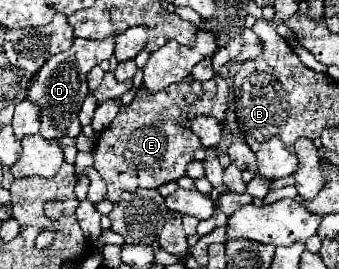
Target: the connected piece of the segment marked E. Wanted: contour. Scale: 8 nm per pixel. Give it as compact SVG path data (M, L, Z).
M194 76L178 84L170 84L164 90L148 92L138 88L134 100L120 108L114 122L96 140L94 168L106 182L106 200L118 202L120 194L136 188L158 188L170 180L178 180L186 174L186 164L192 162L196 148L200 148L198 136L178 124L180 110L202 96L202 82Z

